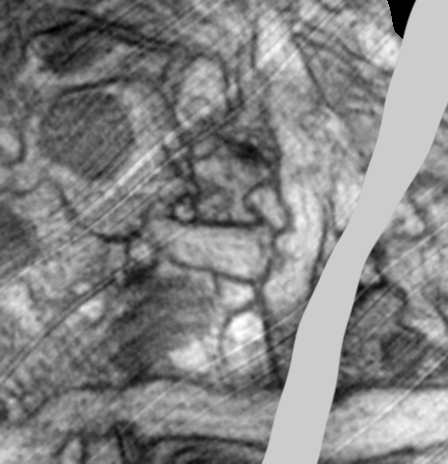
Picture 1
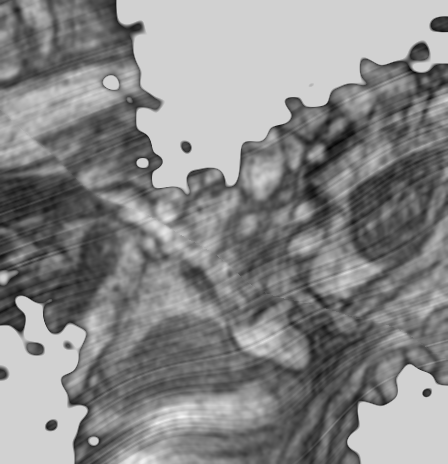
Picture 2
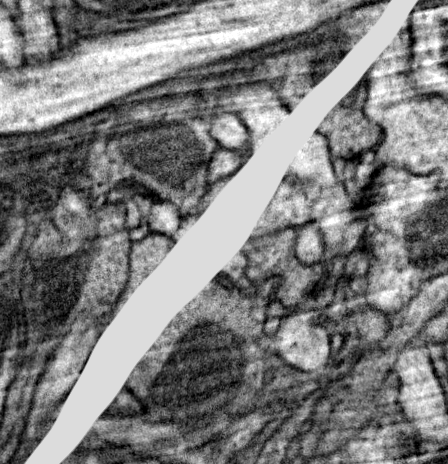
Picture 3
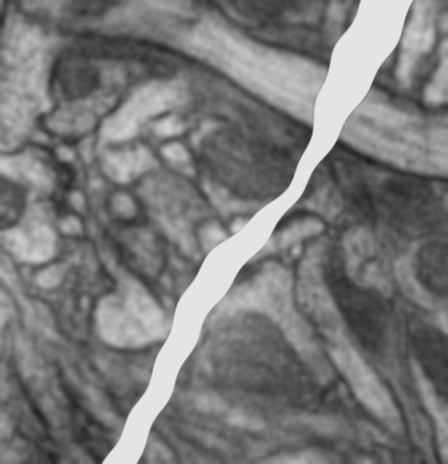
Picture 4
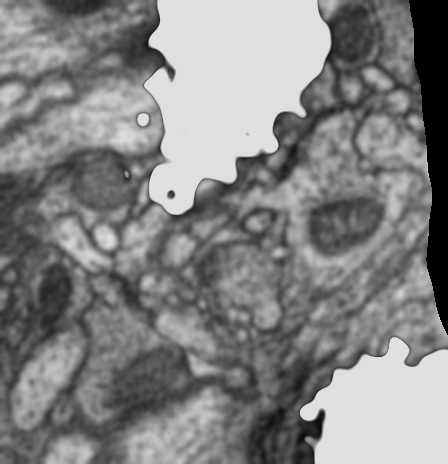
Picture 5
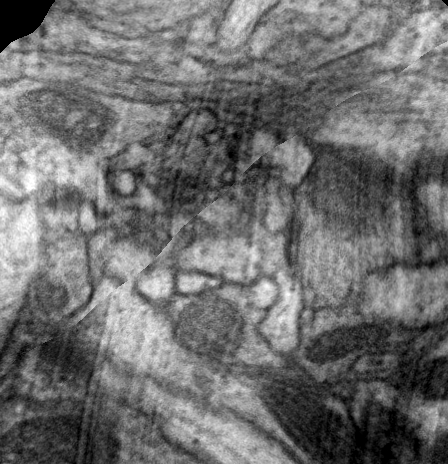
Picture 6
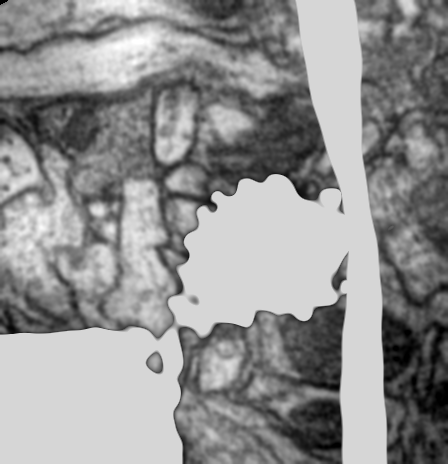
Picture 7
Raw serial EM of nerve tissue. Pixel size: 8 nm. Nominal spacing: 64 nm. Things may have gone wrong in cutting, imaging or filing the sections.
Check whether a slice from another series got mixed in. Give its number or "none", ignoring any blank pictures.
none

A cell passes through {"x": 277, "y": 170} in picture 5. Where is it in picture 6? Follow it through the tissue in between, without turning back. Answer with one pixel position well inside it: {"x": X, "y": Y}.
{"x": 69, "y": 216}

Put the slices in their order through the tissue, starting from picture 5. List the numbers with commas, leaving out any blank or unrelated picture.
5, 6, 2, 4, 3, 1, 7

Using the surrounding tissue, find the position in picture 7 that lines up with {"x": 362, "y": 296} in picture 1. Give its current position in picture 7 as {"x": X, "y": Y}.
{"x": 103, "y": 193}

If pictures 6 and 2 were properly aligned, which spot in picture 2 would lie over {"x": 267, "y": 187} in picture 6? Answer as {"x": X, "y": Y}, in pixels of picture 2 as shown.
{"x": 243, "y": 297}

